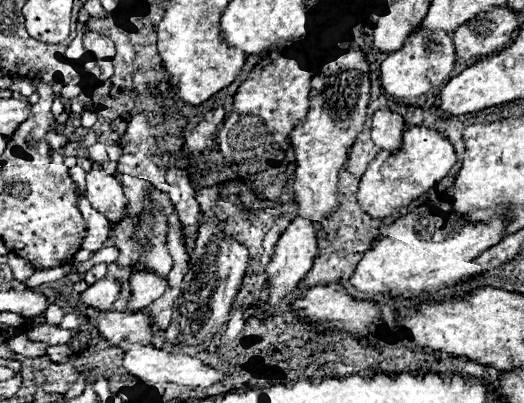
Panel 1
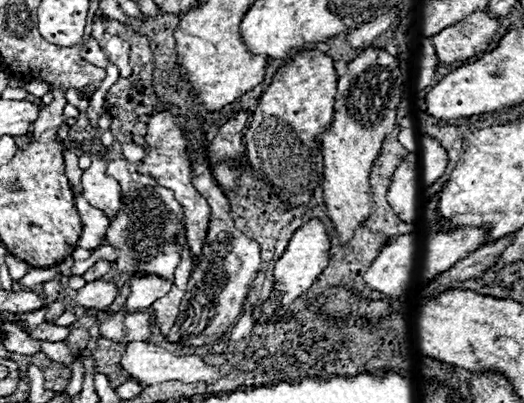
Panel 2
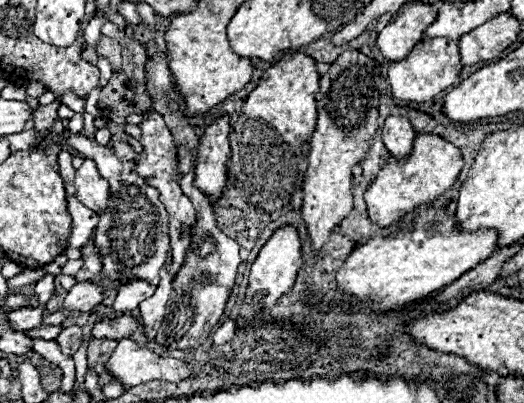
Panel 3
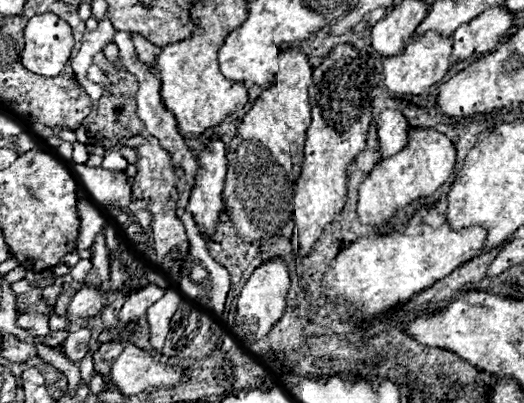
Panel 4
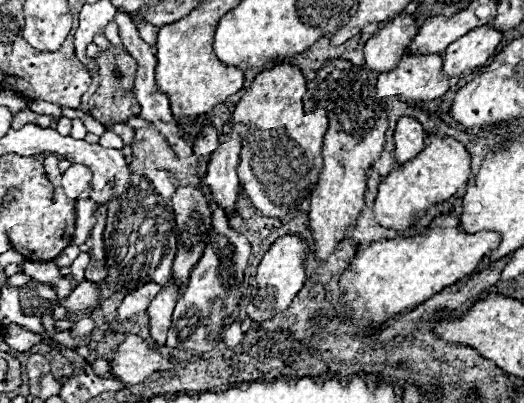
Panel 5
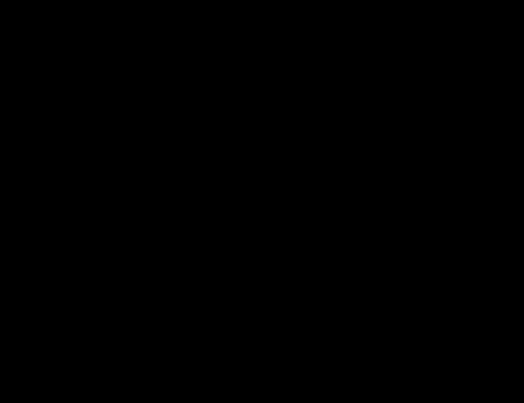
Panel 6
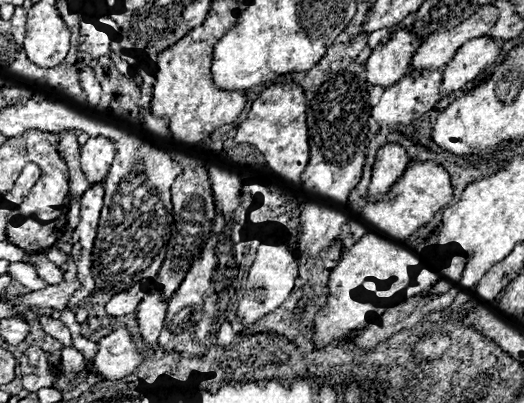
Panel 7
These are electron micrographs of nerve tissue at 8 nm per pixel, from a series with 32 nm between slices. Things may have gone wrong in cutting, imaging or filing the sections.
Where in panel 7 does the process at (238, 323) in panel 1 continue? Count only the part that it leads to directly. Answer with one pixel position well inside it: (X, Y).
(228, 334)

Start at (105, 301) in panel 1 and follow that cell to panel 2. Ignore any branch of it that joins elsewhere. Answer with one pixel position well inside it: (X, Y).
(95, 296)

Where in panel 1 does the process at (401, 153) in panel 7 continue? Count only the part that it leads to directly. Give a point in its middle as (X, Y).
(388, 127)

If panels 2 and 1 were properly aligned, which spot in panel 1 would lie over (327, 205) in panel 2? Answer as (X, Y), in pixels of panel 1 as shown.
(296, 205)

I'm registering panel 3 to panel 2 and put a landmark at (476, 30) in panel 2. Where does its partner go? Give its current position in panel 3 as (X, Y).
(502, 29)

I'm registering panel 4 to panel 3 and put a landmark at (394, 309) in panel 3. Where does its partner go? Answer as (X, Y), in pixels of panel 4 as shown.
(384, 306)

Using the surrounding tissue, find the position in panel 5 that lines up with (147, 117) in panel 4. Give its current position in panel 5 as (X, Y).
(143, 98)

